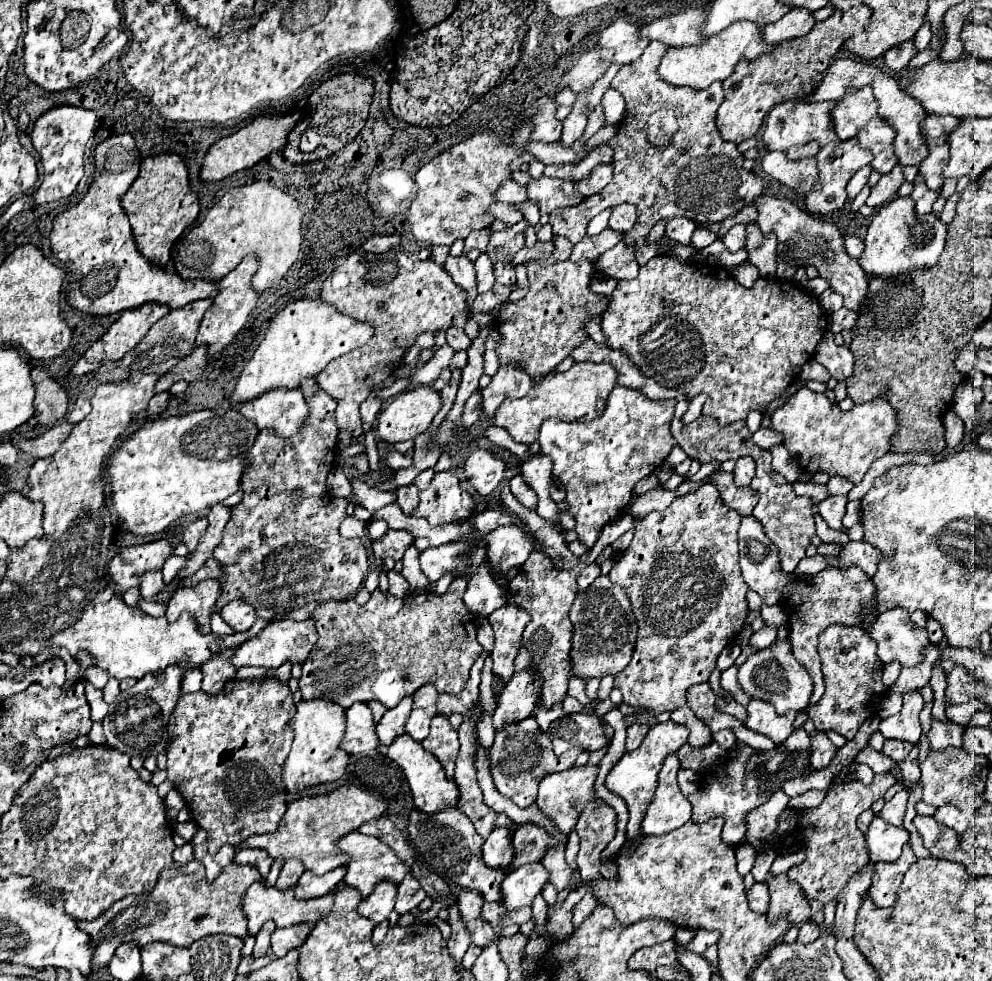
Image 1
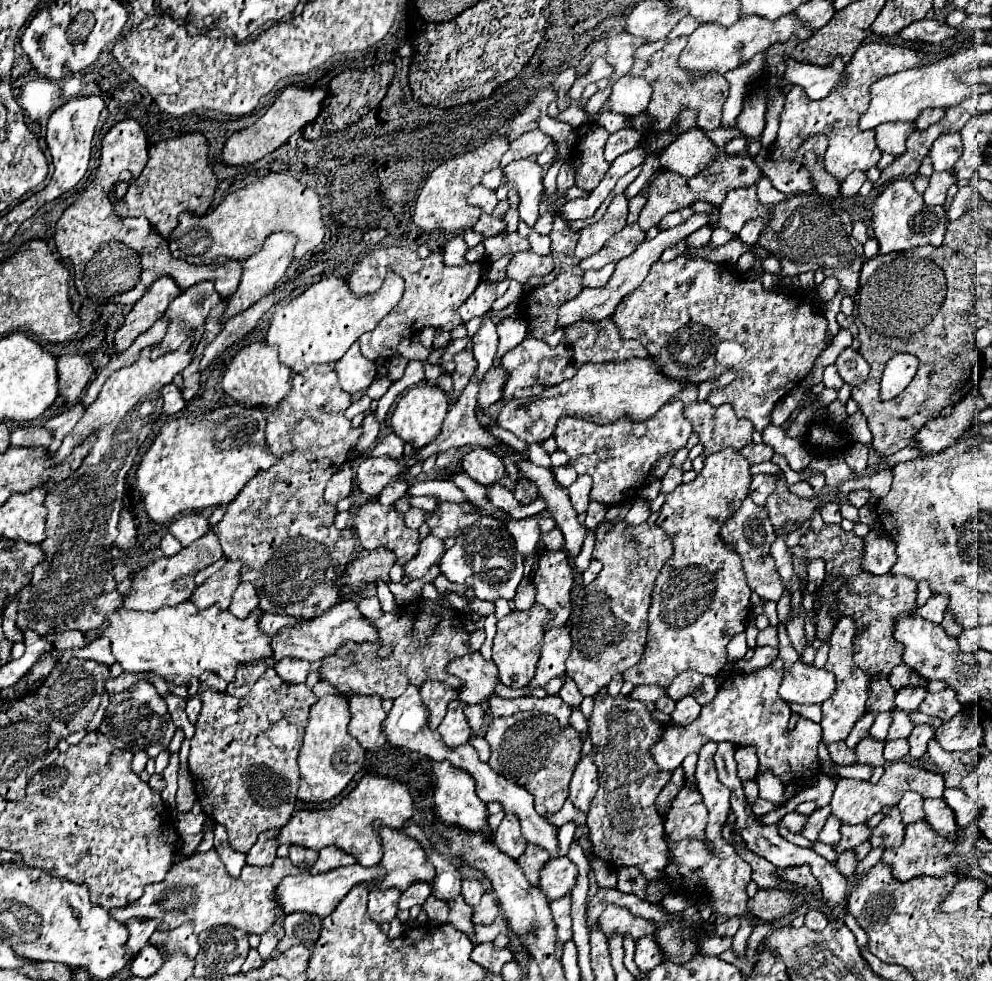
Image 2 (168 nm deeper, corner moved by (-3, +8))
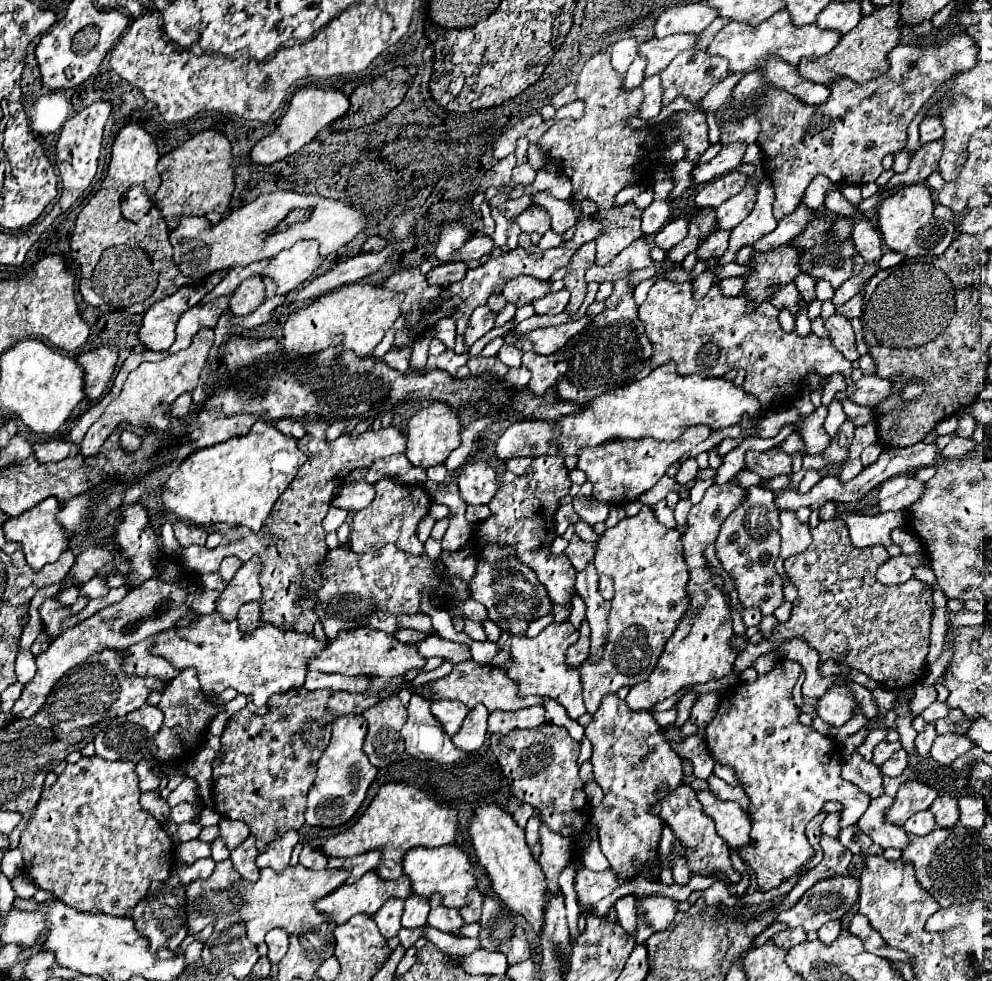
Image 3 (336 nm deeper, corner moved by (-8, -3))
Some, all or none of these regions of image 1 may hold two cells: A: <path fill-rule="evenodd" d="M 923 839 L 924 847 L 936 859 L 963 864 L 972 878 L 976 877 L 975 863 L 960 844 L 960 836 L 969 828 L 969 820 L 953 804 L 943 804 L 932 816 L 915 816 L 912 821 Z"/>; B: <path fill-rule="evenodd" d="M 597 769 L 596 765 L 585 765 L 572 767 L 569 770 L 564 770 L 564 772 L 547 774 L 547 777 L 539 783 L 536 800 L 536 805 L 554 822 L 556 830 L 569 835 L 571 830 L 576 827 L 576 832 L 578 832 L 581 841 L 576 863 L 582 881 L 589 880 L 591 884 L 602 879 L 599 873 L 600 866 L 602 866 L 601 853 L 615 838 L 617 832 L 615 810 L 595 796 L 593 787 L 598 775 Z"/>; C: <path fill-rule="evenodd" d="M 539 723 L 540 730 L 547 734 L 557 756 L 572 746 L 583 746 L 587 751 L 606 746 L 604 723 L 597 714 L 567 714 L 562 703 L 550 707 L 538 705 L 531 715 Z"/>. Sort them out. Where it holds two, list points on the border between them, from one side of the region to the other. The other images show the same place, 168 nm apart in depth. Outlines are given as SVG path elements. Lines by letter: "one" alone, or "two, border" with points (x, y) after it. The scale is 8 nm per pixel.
A: two, border (934, 815), (937, 821), (950, 827), (959, 837)
B: two, border (595, 798), (593, 797), (582, 808), (576, 826)
C: one

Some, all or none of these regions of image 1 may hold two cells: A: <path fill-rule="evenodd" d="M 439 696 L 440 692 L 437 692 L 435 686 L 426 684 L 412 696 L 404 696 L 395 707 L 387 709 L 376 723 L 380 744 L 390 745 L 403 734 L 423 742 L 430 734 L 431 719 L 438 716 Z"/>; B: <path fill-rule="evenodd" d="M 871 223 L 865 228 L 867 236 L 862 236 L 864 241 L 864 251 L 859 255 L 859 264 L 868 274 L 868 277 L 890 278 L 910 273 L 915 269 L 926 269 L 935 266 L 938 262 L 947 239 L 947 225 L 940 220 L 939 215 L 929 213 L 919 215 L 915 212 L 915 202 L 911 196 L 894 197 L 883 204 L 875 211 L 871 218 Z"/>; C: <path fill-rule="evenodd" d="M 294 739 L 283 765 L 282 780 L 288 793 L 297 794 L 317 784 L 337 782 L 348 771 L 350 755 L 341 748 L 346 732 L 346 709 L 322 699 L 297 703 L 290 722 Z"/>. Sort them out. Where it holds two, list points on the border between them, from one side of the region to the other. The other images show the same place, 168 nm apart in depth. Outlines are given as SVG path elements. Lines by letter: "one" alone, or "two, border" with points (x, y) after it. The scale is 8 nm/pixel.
A: two, border (412, 696), (410, 713), (405, 722), (406, 733)
B: one
C: one

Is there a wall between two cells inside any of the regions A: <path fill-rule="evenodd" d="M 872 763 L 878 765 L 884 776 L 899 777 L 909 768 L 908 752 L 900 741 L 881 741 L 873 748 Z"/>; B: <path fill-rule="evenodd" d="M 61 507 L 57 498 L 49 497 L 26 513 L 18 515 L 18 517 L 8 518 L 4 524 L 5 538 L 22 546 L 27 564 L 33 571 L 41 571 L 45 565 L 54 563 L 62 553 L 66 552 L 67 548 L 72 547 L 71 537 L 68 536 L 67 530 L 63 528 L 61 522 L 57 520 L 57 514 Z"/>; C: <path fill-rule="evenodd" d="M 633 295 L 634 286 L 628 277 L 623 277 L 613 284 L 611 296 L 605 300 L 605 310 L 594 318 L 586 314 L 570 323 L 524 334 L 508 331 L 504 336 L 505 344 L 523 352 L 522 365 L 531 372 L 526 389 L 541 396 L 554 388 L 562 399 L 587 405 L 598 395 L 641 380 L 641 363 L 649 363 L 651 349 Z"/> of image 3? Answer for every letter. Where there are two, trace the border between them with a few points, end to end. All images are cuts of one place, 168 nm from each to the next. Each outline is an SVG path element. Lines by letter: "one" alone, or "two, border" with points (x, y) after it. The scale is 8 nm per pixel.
A: two, border (902, 748), (899, 748), (880, 768)
B: one
C: two, border (592, 318), (577, 334), (551, 354), (543, 355), (531, 351), (523, 352)

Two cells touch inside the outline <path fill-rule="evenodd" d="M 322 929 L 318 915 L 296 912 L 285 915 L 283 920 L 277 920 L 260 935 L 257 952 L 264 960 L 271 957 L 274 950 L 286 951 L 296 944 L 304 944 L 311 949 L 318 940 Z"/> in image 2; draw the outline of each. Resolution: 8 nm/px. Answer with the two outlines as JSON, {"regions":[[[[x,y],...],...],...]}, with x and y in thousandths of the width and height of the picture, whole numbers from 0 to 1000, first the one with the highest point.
{"regions":[[[[298,930],[287,933],[284,938],[285,954],[281,957],[279,968],[288,969],[298,962],[306,962],[314,967],[321,958],[325,943],[321,933]]],[[[279,938],[270,947],[262,953],[262,961],[259,966],[259,970],[262,971],[262,976],[266,979],[270,979],[273,976],[274,970],[279,967],[279,962],[282,956],[285,954],[285,941],[284,938]]]]}

